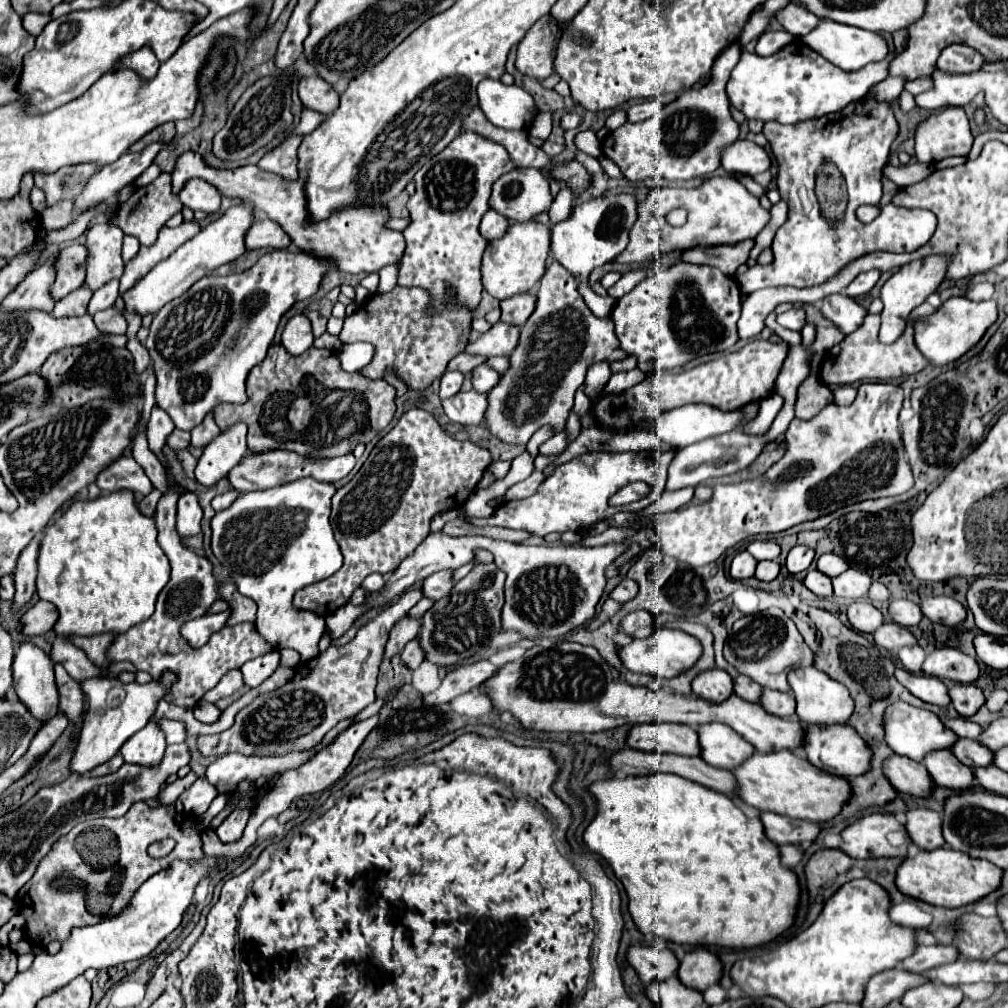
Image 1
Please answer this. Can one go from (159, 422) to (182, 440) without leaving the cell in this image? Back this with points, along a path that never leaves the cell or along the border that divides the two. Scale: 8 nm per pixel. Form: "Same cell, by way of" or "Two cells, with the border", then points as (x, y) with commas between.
Two cells, with the border (166, 445), (166, 439), (169, 437), (169, 435), (173, 432), (173, 430), (176, 427)

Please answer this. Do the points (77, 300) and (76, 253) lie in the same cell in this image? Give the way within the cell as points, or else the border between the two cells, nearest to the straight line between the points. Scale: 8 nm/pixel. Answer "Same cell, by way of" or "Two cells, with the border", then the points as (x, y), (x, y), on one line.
Two cells, with the border (54, 303), (57, 303), (59, 300), (65, 298), (67, 294), (73, 292), (73, 290), (76, 290), (77, 288), (80, 288), (84, 285)

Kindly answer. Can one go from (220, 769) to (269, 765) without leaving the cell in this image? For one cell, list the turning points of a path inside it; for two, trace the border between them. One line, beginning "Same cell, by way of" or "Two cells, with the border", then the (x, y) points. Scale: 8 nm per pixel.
Same cell, by way of (231, 762)

